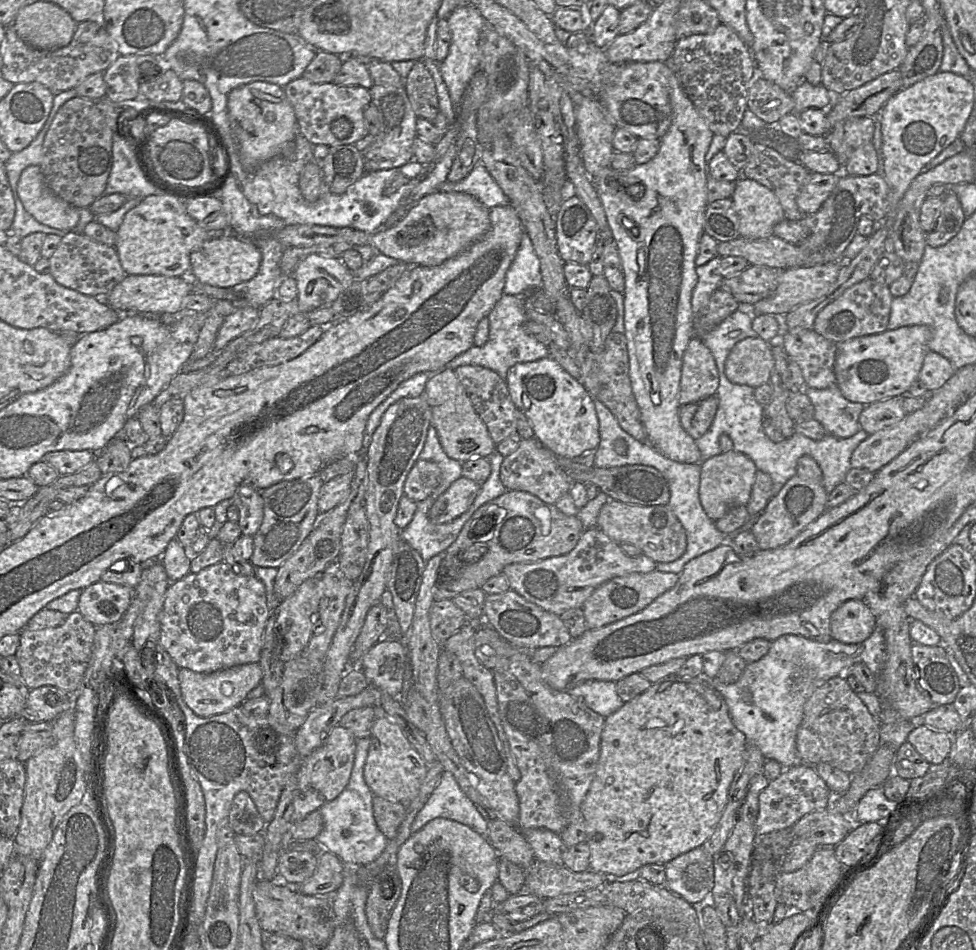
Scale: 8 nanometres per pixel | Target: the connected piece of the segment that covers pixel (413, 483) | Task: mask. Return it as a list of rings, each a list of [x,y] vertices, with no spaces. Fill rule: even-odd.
[[[418,459],[407,475],[405,495],[414,502],[425,500],[440,485],[442,472],[432,461]]]

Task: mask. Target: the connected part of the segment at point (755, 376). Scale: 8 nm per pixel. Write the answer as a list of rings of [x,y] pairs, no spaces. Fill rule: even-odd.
[[[749,337],[735,344],[724,365],[727,379],[733,384],[757,388],[769,383],[774,368],[772,343]]]

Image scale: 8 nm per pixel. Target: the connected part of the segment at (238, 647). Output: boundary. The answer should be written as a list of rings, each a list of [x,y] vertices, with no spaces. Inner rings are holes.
[[[221,561],[198,573],[189,572],[170,583],[160,612],[160,644],[179,668],[211,673],[247,663],[259,663],[263,636],[271,610],[265,586],[256,576],[239,575]]]

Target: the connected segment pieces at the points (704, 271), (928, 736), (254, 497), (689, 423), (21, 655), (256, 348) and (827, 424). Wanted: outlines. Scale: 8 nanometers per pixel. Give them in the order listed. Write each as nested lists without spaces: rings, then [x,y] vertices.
[[[717,255],[704,265],[696,266],[698,277],[692,292],[692,311],[694,315],[708,303],[711,295],[720,288],[723,277],[720,275],[721,256]]]
[[[923,724],[910,731],[907,741],[929,764],[940,764],[948,757],[953,734]]]
[[[242,483],[232,497],[233,504],[239,510],[238,524],[243,535],[253,537],[262,523],[264,509],[262,491],[252,484]]]
[[[716,396],[680,406],[679,419],[683,429],[694,440],[701,438],[709,430],[717,408]]]
[[[76,610],[67,615],[64,623],[57,627],[44,628],[40,630],[28,630],[24,628],[20,634],[20,645],[15,657],[21,669],[21,678],[30,689],[51,685],[73,694],[81,687],[89,660],[92,654],[96,626],[87,621],[82,614]]]
[[[311,326],[299,336],[274,337],[249,346],[226,367],[225,375],[242,375],[251,370],[290,361],[313,345],[323,334],[320,326]]]
[[[833,385],[826,389],[805,387],[804,393],[814,406],[814,419],[822,424],[827,435],[832,435],[838,438],[849,438],[861,429],[859,415],[869,404],[851,402],[847,400],[837,385]]]

